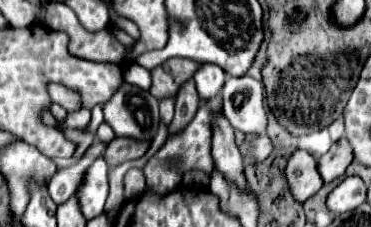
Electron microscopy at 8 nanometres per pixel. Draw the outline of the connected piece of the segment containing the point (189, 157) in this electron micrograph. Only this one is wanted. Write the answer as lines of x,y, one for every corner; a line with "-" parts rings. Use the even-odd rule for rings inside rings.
217,95
209,103
203,103
195,115
195,119
187,125
187,129
179,135
173,135
165,141
165,145
147,161
143,167
145,179
147,179
147,193
157,193
157,195
167,195
175,189
179,189
183,173
191,169
199,169
211,177
213,173
213,157
211,157
211,121
215,113
221,113
223,99

